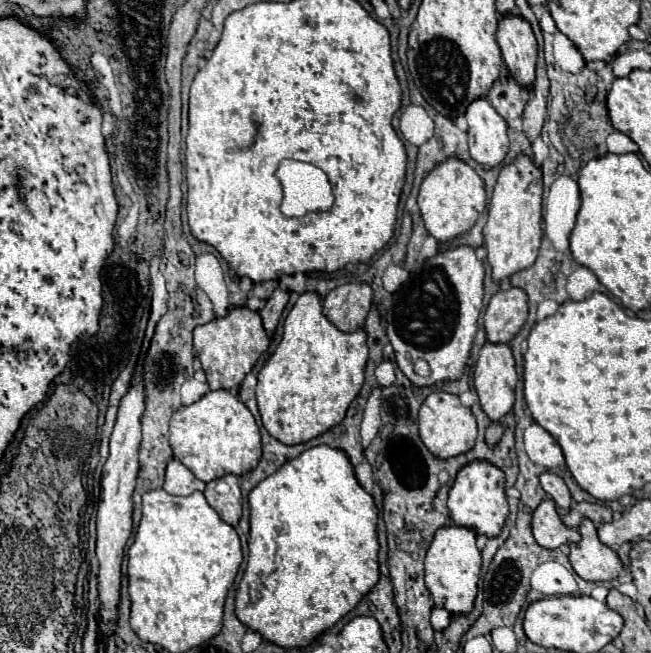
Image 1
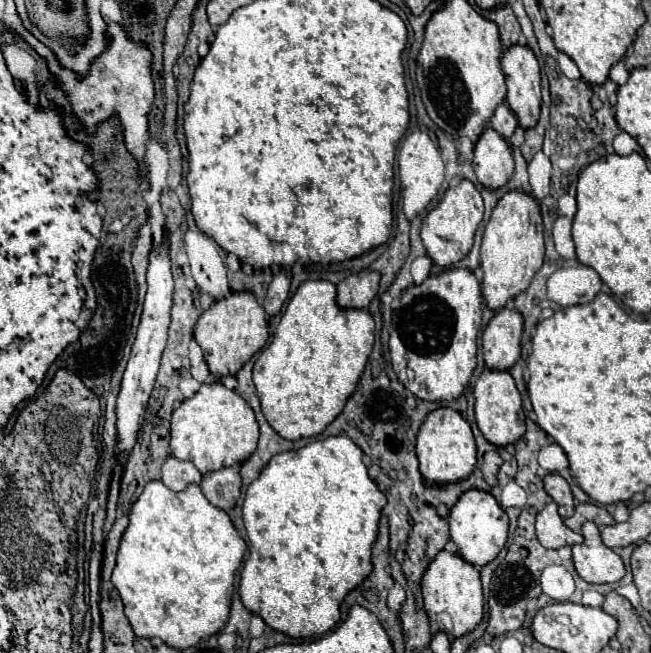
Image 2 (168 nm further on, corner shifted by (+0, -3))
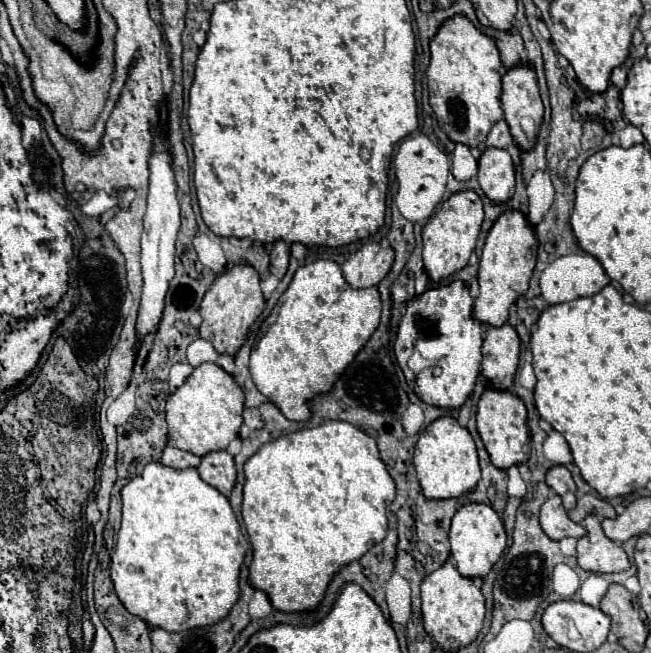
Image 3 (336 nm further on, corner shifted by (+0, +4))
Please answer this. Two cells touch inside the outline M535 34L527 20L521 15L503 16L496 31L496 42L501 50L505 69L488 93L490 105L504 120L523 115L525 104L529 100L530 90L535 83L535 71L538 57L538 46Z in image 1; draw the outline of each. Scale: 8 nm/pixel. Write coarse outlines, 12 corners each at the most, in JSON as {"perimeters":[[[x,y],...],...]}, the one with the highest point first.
{"perimeters":[[[521,15],[496,31],[505,71],[519,86],[535,83],[538,46]],[[504,70],[487,99],[501,118],[523,115],[530,90]]]}

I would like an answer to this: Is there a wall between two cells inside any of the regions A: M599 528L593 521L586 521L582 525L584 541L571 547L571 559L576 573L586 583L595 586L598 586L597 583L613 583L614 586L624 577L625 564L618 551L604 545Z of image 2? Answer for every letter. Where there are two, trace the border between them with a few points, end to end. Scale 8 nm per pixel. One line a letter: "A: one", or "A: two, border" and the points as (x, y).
A: one

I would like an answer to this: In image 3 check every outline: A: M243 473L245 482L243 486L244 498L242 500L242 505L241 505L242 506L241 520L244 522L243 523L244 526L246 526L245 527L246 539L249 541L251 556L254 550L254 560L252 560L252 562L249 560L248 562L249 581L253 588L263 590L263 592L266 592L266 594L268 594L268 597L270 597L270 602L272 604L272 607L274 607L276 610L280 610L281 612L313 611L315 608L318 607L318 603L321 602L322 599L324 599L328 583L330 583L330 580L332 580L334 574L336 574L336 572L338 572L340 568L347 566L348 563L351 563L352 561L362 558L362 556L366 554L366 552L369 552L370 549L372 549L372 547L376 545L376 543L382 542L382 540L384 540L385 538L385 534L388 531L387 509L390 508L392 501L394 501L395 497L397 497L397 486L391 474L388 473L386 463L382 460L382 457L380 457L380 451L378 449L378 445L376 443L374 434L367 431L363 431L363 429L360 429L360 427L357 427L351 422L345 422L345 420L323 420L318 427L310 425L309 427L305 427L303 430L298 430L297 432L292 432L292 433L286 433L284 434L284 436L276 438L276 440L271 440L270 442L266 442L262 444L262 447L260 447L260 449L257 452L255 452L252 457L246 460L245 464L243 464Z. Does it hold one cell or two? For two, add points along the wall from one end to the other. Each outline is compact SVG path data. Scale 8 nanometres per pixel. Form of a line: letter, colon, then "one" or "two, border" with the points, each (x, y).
A: one

